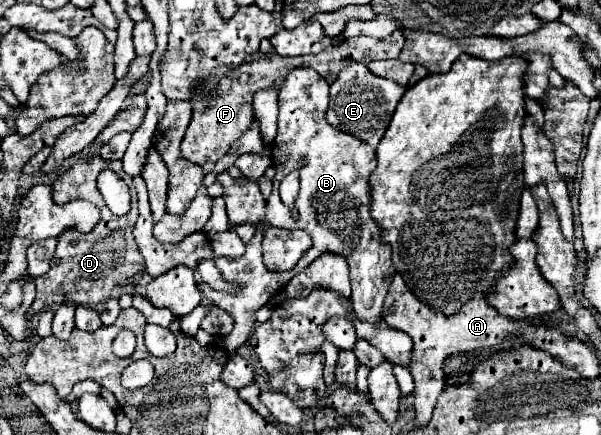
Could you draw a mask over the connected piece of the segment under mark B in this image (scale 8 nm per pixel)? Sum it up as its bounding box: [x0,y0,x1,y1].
[266,68,396,322]

